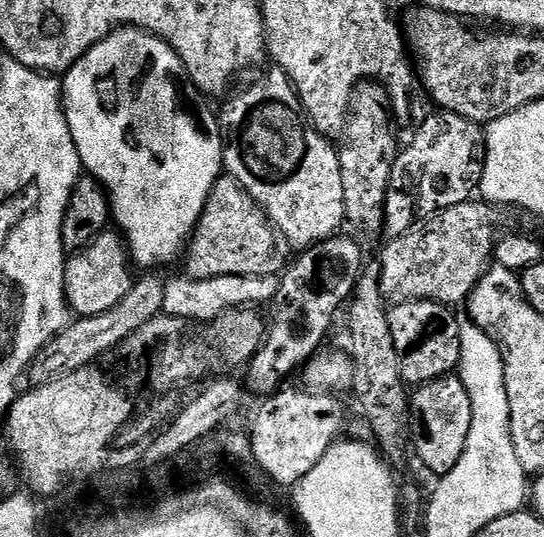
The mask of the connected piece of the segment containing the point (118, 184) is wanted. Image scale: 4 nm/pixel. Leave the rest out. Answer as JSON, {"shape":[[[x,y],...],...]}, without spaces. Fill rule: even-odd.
{"shape":[[[122,26],[107,38],[103,38],[75,66],[71,66],[63,76],[63,107],[67,126],[71,130],[71,138],[77,147],[77,153],[81,159],[81,167],[90,177],[93,177],[102,185],[109,199],[111,220],[119,229],[121,236],[127,245],[132,263],[141,270],[157,270],[160,264],[169,264],[173,259],[180,257],[186,251],[187,241],[197,229],[197,223],[201,220],[203,210],[207,206],[207,200],[215,182],[223,175],[223,141],[221,139],[221,125],[215,112],[201,105],[202,97],[185,74],[183,62],[171,50],[167,42],[163,42],[158,36],[150,32],[142,32],[140,28]]]}

